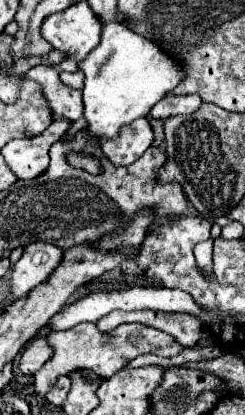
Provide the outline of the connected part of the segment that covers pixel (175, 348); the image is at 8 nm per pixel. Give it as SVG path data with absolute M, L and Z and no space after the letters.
M81 323L75 325L67 331L57 331L47 335L47 339L51 341L51 347L55 349L51 361L47 361L47 365L43 365L43 369L39 369L37 373L37 385L35 391L37 395L43 395L47 391L47 385L51 385L51 381L55 381L55 377L67 375L75 369L91 369L97 375L101 375L103 379L109 379L111 375L115 375L119 369L123 369L129 361L133 361L139 355L145 353L155 353L155 355L163 355L163 357L173 357L177 355L183 347L175 341L175 337L171 337L169 333L163 333L159 329L141 325L141 323L125 323L119 325L117 329L113 329L111 333L99 333L95 323Z

